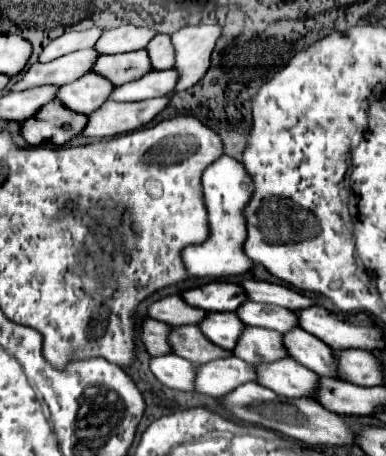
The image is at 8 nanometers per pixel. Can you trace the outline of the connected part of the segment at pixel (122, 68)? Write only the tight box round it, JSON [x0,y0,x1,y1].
[93,50,153,86]

